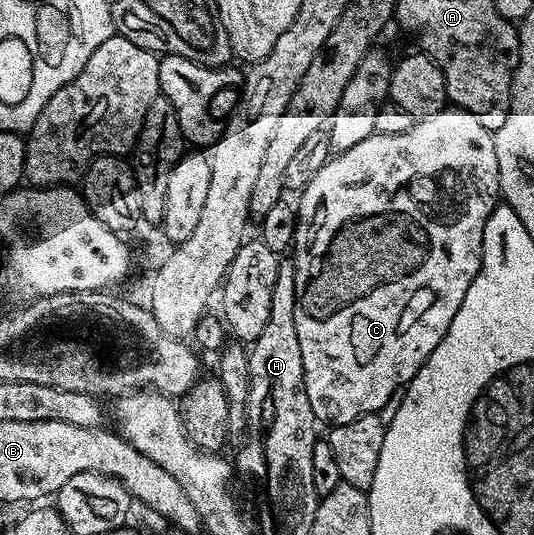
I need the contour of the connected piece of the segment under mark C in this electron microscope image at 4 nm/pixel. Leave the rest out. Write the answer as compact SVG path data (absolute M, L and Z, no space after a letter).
M445 109L433 115L417 118L412 127L406 129L406 133L394 133L393 135L377 135L374 133L370 137L366 137L366 141L358 141L358 145L354 145L354 149L346 149L333 154L328 163L322 165L322 169L318 169L318 173L314 173L314 181L310 181L310 185L306 185L303 191L299 192L298 199L300 199L300 203L298 202L296 207L296 241L294 244L294 252L296 251L296 256L294 256L296 264L296 308L294 309L294 321L298 325L298 346L302 348L302 369L304 370L306 397L310 397L310 409L314 413L317 424L324 425L324 423L328 423L327 425L337 427L338 425L346 425L363 415L374 415L383 412L386 401L393 399L397 392L416 376L418 369L430 357L430 353L434 353L434 349L442 341L442 337L446 337L446 329L450 329L450 321L454 321L454 313L458 313L458 309L462 305L462 297L466 297L466 289L470 289L470 285L478 273L482 253L484 252L486 221L493 209L498 205L500 198L496 136L478 122L478 117L474 117L474 113L466 113L459 109Z

